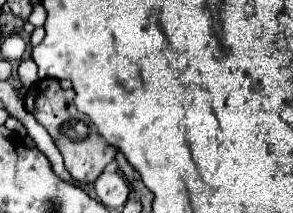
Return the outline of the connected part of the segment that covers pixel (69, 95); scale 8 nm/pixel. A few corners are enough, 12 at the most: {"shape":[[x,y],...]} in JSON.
{"shape":[[58,80],[34,82],[24,106],[66,170],[96,182],[116,158]]}

